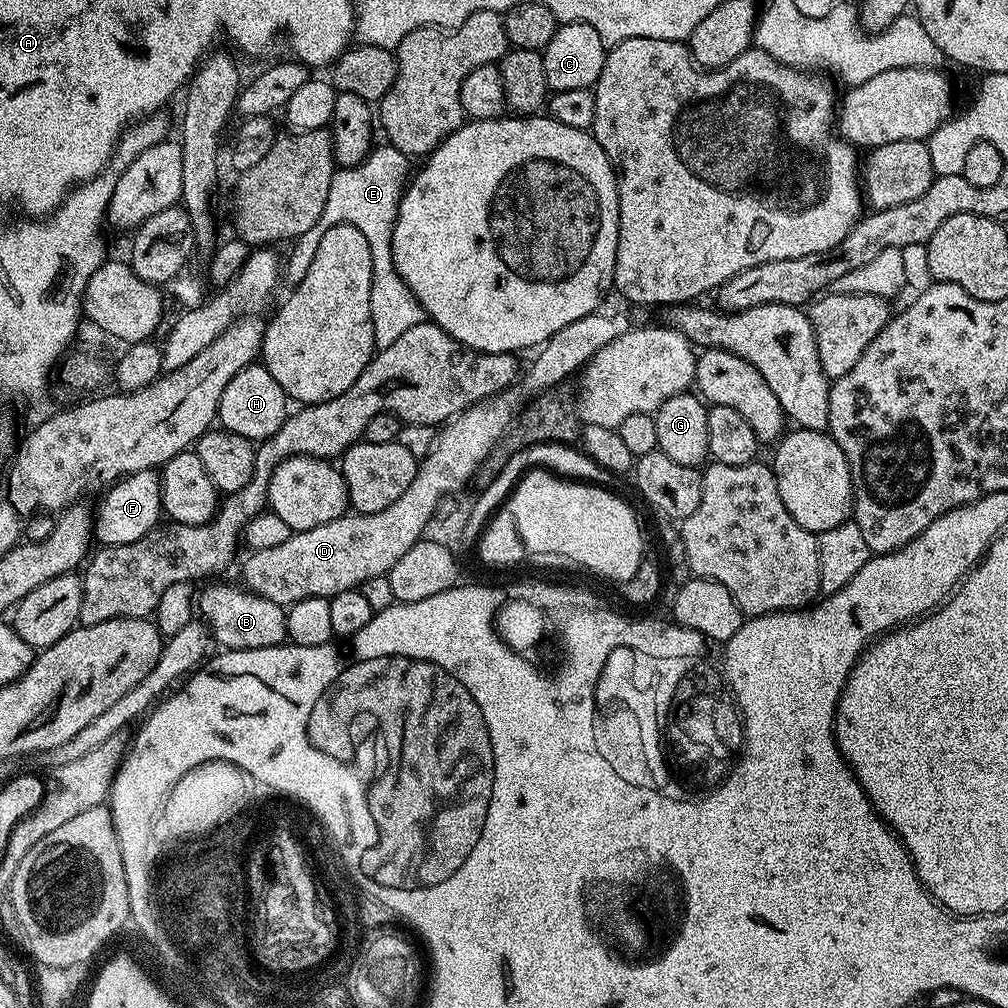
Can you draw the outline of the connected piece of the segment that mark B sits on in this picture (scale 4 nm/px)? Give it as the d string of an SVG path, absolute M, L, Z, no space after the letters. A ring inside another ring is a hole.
M208 582L203 585L204 589L199 589L198 592L198 616L204 624L207 625L208 631L211 633L211 639L215 641L216 644L220 643L219 646L224 650L258 650L259 648L269 648L270 646L278 646L279 644L285 643L288 640L288 631L286 630L286 608L283 604L276 604L271 601L270 598L257 596L248 588L241 586L239 583L236 584L212 584L216 582Z

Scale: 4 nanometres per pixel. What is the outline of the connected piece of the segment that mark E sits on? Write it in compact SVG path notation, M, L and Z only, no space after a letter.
M373 147L360 164L341 167L332 175L322 217L325 225L349 224L362 230L362 235L365 236L370 246L370 258L372 259L370 310L374 322L374 342L377 349L398 342L398 338L402 338L402 334L406 334L410 326L421 323L426 316L424 305L416 301L416 295L397 274L392 257L392 231L396 221L396 212L400 208L400 197L406 187L410 160L394 147L383 147Z

